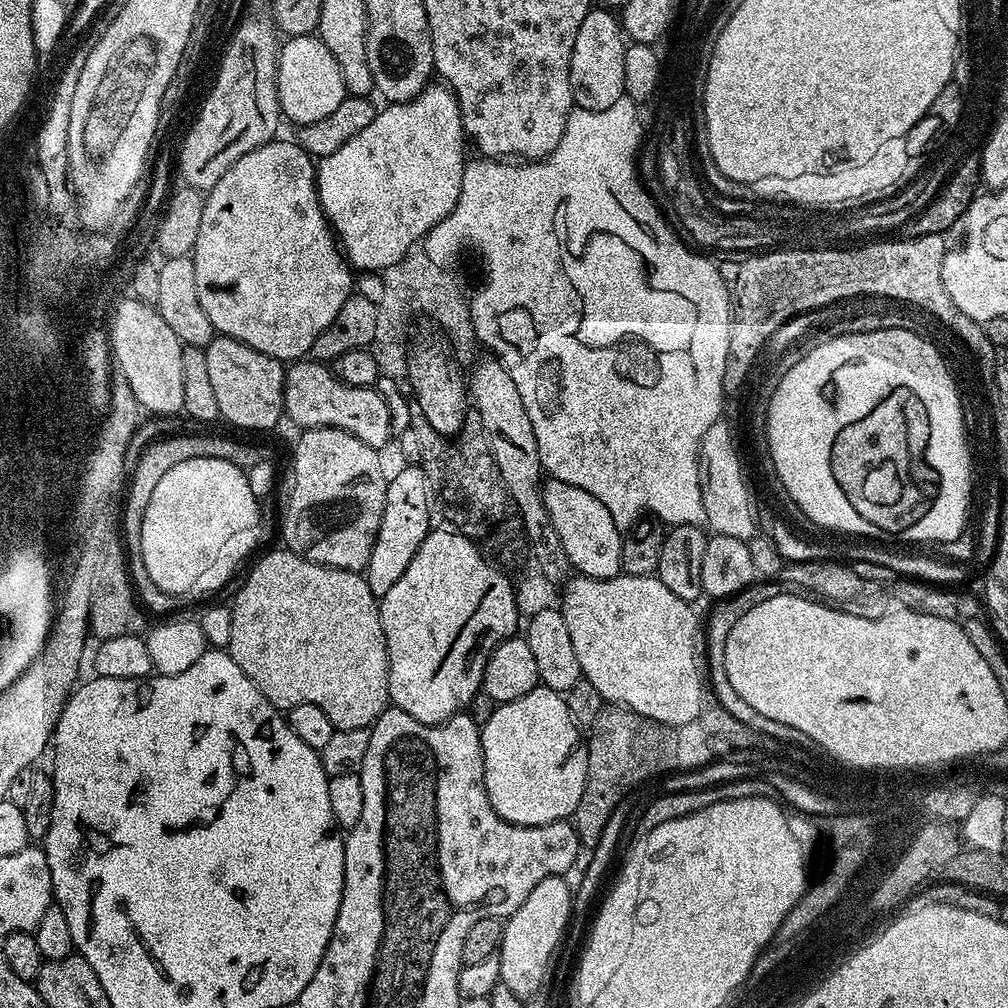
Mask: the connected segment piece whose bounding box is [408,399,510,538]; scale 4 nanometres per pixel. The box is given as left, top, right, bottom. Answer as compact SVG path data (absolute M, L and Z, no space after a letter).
M409 399L411 431L422 446L422 456L419 467L423 468L428 479L428 523L437 532L462 534L469 538L483 538L510 515L508 491L502 482L502 474L498 474L498 466L494 462L494 454L488 445L486 434L482 430L482 422L478 414L472 410L465 415L464 425L454 438L438 434L430 422L426 422L426 414L422 414L422 406Z

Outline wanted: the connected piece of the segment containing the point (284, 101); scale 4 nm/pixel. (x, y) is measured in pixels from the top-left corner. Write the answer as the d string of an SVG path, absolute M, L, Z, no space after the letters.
M316 34L289 36L279 45L276 89L283 119L293 120L293 125L296 126L326 118L326 114L331 114L344 101L346 95L342 70L338 62L334 62L334 54L326 50Z

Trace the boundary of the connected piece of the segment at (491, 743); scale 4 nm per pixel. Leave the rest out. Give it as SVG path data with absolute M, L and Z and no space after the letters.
M538 686L514 702L497 704L490 722L480 730L484 751L484 785L490 806L503 820L512 824L538 826L568 820L575 813L586 786L588 746L581 729L573 720L567 699L561 693Z

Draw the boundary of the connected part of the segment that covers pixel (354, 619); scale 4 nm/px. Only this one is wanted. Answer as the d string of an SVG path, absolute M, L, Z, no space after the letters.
M280 546L277 552L268 552L248 572L244 585L236 592L236 601L231 601L232 626L230 629L230 642L226 649L228 655L238 662L242 674L250 678L258 690L267 698L274 707L287 710L294 706L302 706L302 702L310 702L310 706L319 706L326 718L338 730L358 730L359 728L371 729L385 708L389 707L388 699L388 651L386 650L386 634L382 630L380 617L380 602L378 597L370 590L367 579L361 573L350 570L338 570L330 566L322 566L318 562L310 562L306 557L296 552L289 552L287 547Z

